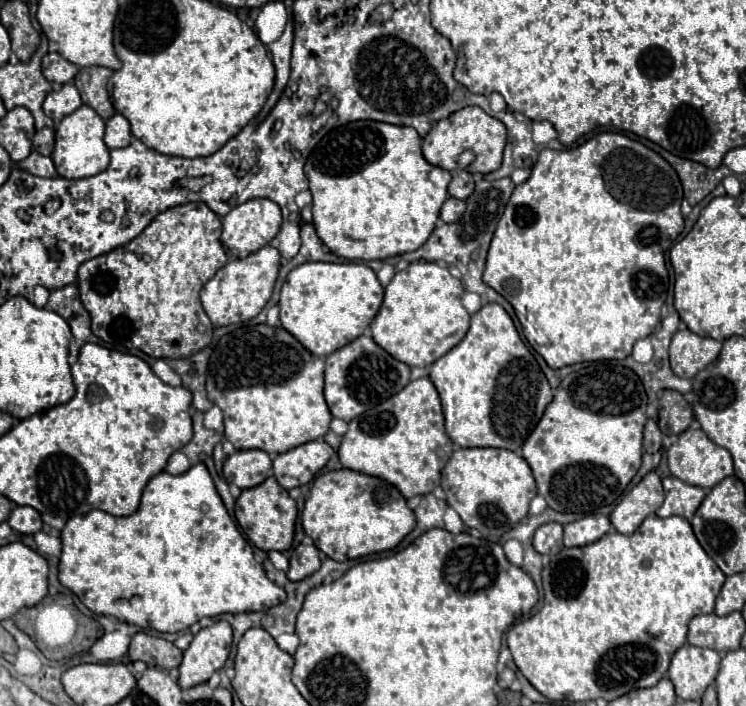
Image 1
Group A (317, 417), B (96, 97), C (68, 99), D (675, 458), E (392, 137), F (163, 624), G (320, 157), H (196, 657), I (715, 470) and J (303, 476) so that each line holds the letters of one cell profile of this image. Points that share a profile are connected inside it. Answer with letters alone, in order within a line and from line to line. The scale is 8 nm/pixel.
A
B
C
D I
E G
F
H
J

